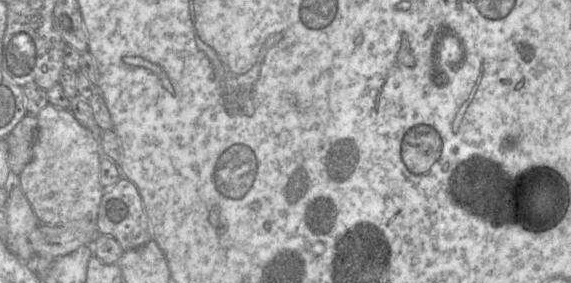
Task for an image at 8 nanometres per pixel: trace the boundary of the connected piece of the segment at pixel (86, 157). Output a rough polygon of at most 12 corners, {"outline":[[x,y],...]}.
{"outline":[[38,113],[19,180],[39,223],[97,224],[99,139]]}

